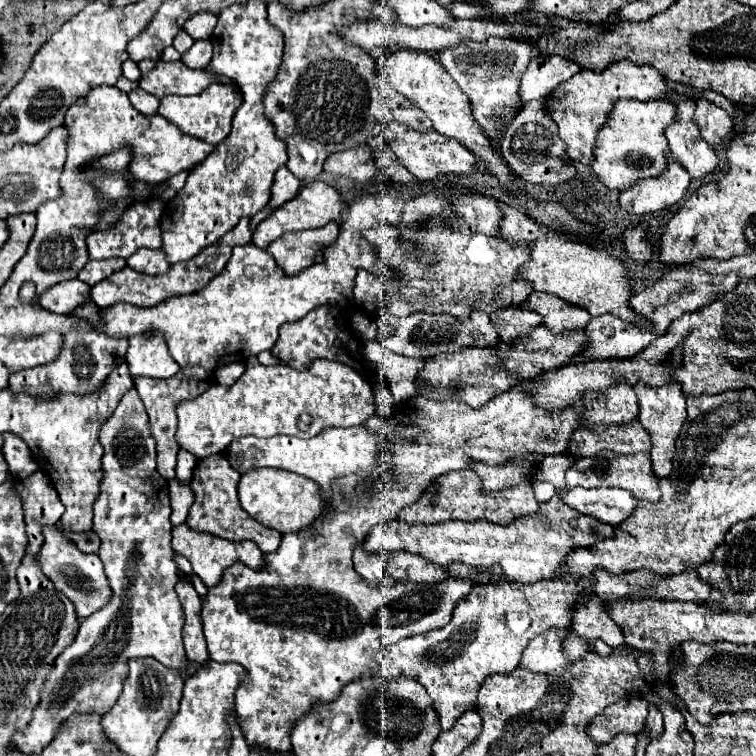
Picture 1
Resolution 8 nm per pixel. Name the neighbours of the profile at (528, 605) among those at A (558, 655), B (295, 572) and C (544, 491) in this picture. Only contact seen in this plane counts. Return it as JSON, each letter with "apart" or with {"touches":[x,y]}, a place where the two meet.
{"A":{"touches":[538,635]},"B":{"touches":[428,631]},"C":"apart"}

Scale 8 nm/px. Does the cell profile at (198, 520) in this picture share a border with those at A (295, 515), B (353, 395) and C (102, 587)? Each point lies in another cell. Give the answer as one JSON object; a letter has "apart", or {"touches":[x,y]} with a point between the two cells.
{"A":{"touches":[251,515]},"B":{"touches":[210,455]},"C":"apart"}

